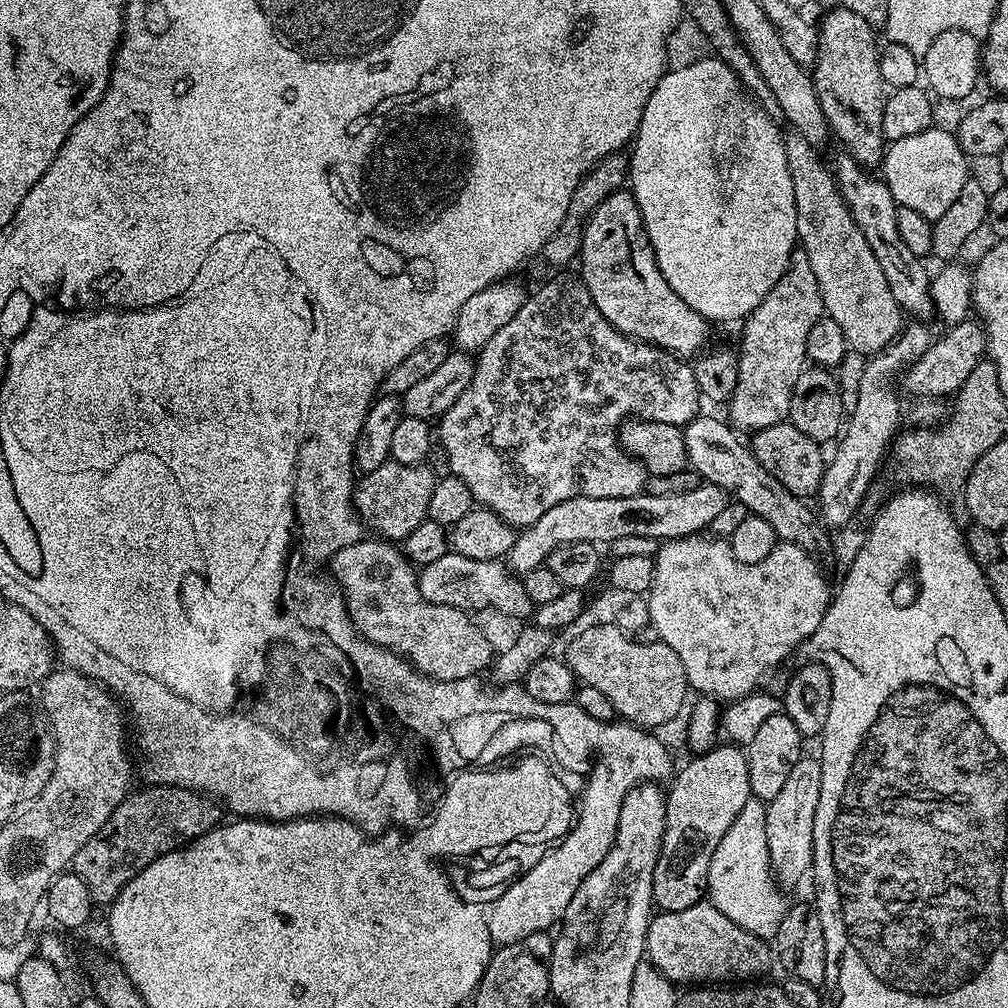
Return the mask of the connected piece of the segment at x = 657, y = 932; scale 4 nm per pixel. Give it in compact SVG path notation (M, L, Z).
M701 902L694 906L686 906L686 910L677 912L660 912L653 915L648 923L648 933L644 943L647 963L659 970L673 985L684 986L719 985L721 982L748 982L751 976L760 976L771 964L774 964L774 952L769 941L760 936L750 934L750 930L742 930L722 910L718 910L710 902Z

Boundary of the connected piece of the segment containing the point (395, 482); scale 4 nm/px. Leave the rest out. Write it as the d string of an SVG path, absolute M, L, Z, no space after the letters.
M386 462L378 466L373 472L361 475L354 488L354 507L356 515L365 525L373 528L377 537L389 542L403 542L414 530L414 526L428 519L428 507L430 506L430 494L434 494L434 486L438 479L437 473L432 473L424 464L398 464Z

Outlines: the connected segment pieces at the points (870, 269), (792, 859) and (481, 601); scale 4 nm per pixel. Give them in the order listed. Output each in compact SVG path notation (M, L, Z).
M795 130L783 133L786 162L790 170L790 182L794 182L794 206L796 207L796 239L799 247L810 258L810 266L814 270L814 278L818 278L820 293L824 299L825 313L842 328L845 342L849 349L875 354L887 348L902 331L902 313L898 302L894 302L894 294L890 294L890 286L886 283L886 274L882 274L882 266L878 266L878 258L874 258L874 250L870 250L870 242L866 242L866 234L854 222L852 211L840 193L833 171L820 161L817 147Z
M801 755L798 762L794 762L794 770L786 777L778 798L767 801L766 804L766 846L772 862L773 877L781 889L789 890L799 882L803 876L809 875L812 867L812 843L814 842L814 814L818 810L818 794L822 794L822 766L819 759Z
M449 550L434 562L421 567L418 575L420 593L435 604L449 604L465 610L493 608L519 622L527 621L533 615L534 605L530 602L530 594L526 594L523 579L503 559L479 560Z

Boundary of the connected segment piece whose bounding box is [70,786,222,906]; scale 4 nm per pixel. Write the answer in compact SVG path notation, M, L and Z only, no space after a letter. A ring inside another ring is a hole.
M171 786L143 787L129 791L114 814L110 814L107 822L100 827L100 835L86 842L71 862L71 871L86 882L93 905L111 905L126 882L146 870L150 862L162 858L162 854L171 852L177 845L183 846L197 840L221 823L221 805L205 793Z

